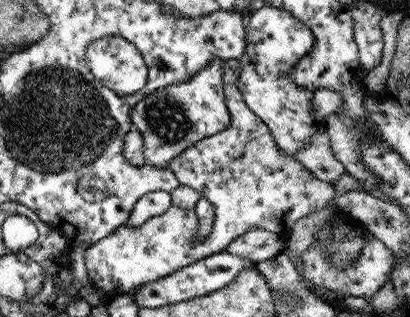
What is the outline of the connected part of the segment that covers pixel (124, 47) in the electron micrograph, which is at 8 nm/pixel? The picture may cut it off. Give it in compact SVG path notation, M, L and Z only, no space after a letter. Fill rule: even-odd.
M106 35L92 41L87 48L86 62L96 80L118 95L129 96L138 93L149 81L149 67L140 49L120 35Z

